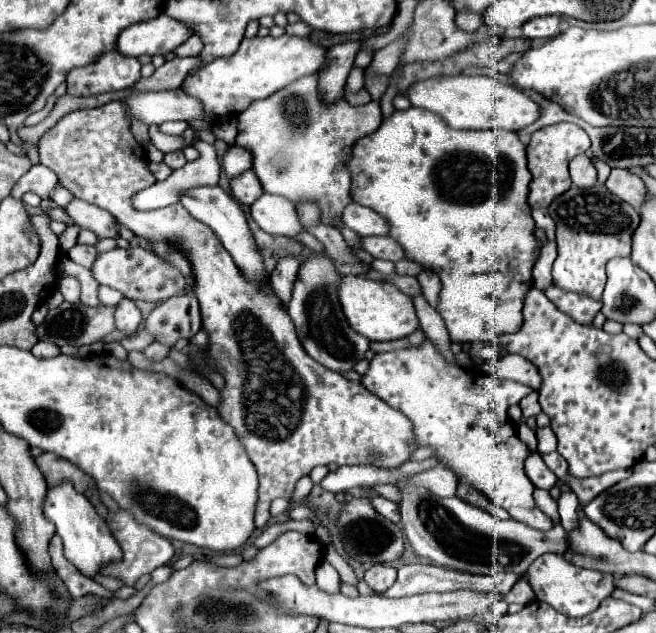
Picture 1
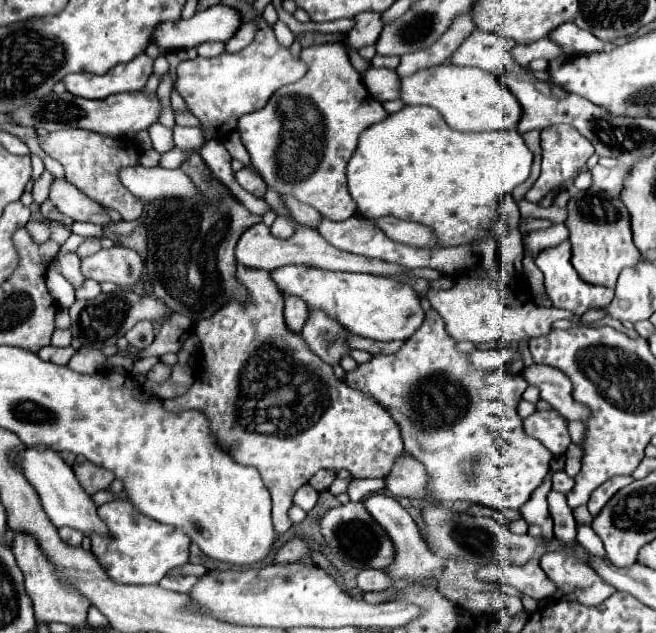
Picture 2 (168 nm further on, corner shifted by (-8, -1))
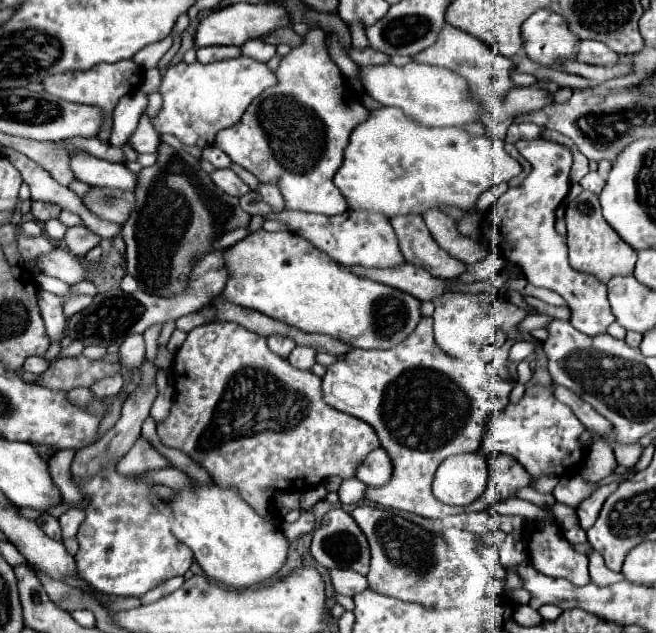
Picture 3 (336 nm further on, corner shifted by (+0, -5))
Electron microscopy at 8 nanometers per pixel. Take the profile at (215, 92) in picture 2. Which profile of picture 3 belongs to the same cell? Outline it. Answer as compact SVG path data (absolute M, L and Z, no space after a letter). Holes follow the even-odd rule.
M236 57L208 65L198 61L192 65L178 63L168 67L162 75L162 109L150 119L150 123L160 135L176 135L186 145L208 147L218 131L238 123L252 99L274 83L274 73L264 63L250 57Z

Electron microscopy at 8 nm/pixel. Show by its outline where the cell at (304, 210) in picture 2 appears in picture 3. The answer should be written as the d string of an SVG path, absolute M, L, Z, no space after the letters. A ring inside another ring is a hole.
M260 183L258 185L258 193L262 195L262 199L268 203L268 205L272 205L274 209L284 209L284 199L282 199L282 195L278 193L278 189L276 189L276 185L264 185L264 183Z

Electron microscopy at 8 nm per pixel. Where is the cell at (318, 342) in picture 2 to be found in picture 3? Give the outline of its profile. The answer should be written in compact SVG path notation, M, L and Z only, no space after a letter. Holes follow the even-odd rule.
M296 347L290 357L288 357L288 363L296 369L312 369L312 365L316 363L314 361L316 357L316 349L312 347Z

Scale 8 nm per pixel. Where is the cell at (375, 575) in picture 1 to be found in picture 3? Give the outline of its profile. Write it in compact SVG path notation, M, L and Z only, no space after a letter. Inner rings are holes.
M330 569L330 581L332 587L336 587L336 593L348 597L354 597L354 593L368 589L366 577L352 569Z

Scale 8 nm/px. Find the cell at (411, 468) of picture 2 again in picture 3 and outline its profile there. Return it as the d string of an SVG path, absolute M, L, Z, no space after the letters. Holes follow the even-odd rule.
M374 449L364 457L364 461L356 467L356 479L366 485L384 485L392 477L392 461L384 449Z

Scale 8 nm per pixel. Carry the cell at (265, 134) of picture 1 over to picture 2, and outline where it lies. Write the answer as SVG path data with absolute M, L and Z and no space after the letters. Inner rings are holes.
M328 43L328 45L314 45L302 49L300 59L308 65L308 73L282 89L278 89L266 107L240 117L236 131L242 137L244 147L250 153L252 167L262 175L268 187L272 187L280 195L292 193L298 201L318 209L322 217L332 221L344 221L356 215L356 203L352 201L348 187L346 187L346 165L358 145L358 137L364 129L372 127L372 123L384 121L388 117L382 103L378 103L368 89L364 87L360 75L348 61L346 47L342 43Z

